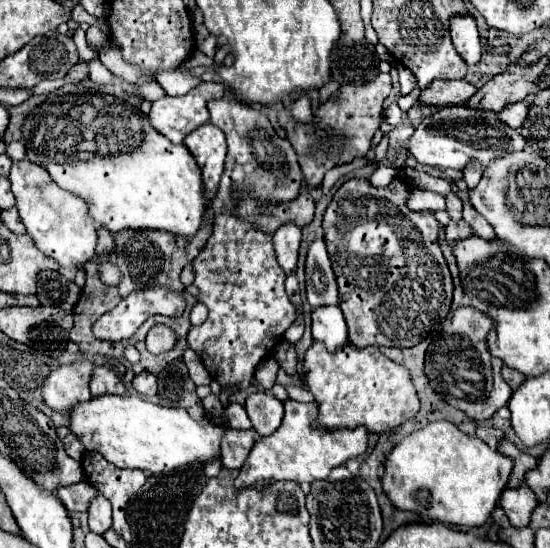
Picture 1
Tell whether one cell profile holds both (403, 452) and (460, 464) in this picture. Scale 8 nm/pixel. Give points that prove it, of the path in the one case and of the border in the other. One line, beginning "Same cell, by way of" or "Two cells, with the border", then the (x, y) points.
Same cell, by way of (439, 469)

